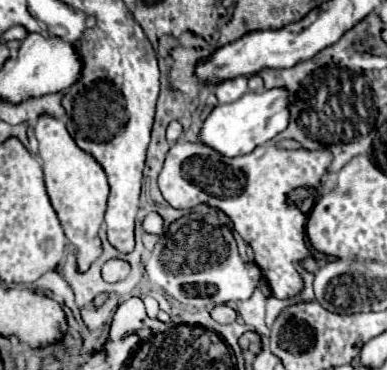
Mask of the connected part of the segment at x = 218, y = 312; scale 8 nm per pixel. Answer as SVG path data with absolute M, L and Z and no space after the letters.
M221 304L221 306L215 306L215 308L211 310L211 316L213 316L217 322L221 322L221 324L229 324L229 322L233 322L233 320L237 318L237 312L235 312L231 306Z

